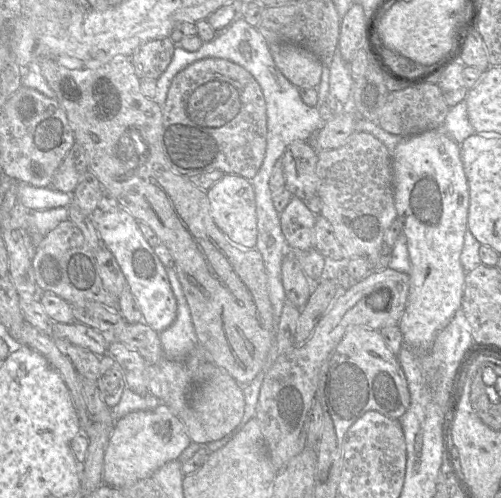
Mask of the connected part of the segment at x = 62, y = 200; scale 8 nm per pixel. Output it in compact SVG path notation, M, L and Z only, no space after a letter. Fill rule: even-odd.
M25 183L17 184L17 201L29 211L68 207L72 194L58 191L52 187L35 187Z

